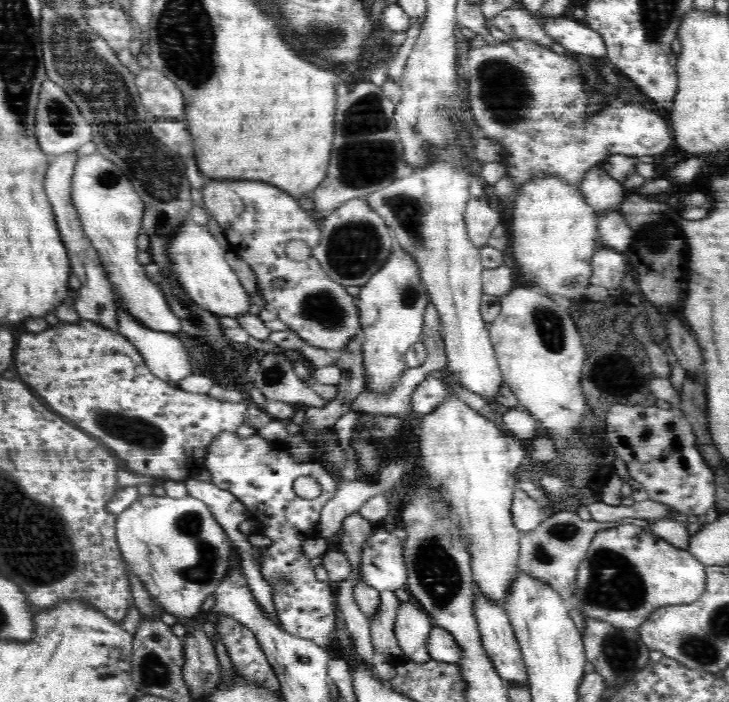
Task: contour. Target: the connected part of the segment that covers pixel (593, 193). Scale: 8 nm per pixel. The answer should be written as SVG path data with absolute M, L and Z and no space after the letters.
M594 166L588 174L584 174L582 185L579 186L580 193L586 202L595 210L614 210L623 200L626 193L623 184L612 179L602 168Z

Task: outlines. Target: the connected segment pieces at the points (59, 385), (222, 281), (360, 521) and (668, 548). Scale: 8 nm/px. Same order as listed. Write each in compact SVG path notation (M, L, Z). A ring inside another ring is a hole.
M81 319L78 322L67 323L58 321L56 326L48 326L44 332L26 332L26 334L18 335L16 338L16 346L14 348L14 360L12 370L16 373L16 378L28 386L37 398L42 398L42 402L46 402L46 406L51 411L54 410L60 416L66 416L70 420L70 424L86 431L92 437L96 437L101 445L104 445L112 452L119 461L126 462L126 468L134 474L144 476L161 477L168 481L185 482L190 479L195 479L198 472L205 469L206 456L210 454L210 446L214 444L214 438L221 433L235 432L239 426L244 422L244 414L248 410L247 402L240 404L232 404L232 402L220 402L216 398L211 398L206 394L193 394L178 388L172 383L165 382L161 378L152 374L152 371L147 368L147 364L138 352L138 349L127 341L127 338L122 336L115 330L107 330L102 326L98 326L89 320Z
M190 218L182 224L169 243L172 255L172 269L178 275L180 285L190 293L195 303L205 307L211 313L228 318L239 318L250 310L250 297L225 260L226 249L219 245L206 225L198 225Z
M359 511L348 514L348 518L342 522L342 529L337 533L340 536L339 548L346 555L352 567L352 577L358 574L362 548L374 532L373 524L359 515Z
M634 524L608 526L592 539L576 576L576 592L569 604L583 618L606 621L620 629L636 629L662 606L696 602L706 590L706 565L689 550L672 546L646 528Z

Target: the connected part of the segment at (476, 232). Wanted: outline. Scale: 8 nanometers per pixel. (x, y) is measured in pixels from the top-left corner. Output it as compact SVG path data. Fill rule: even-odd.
M474 197L466 203L464 222L472 244L478 249L488 244L492 230L498 226L499 214L496 207L490 206L486 197Z

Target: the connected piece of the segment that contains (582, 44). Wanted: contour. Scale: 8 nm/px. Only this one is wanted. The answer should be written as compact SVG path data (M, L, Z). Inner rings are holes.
M564 17L540 20L542 29L554 42L557 41L576 56L606 56L607 49L601 34L592 30L585 22Z

